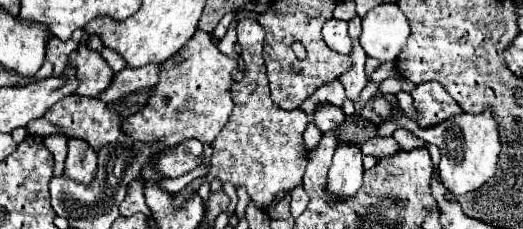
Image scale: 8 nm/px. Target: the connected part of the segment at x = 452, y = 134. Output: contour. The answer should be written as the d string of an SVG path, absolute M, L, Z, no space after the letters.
M485 109L483 113L459 113L455 117L449 117L433 127L419 129L417 137L425 139L427 143L435 143L441 151L441 163L439 163L439 175L441 181L447 185L447 189L461 197L469 191L479 189L485 185L497 169L497 159L501 153L501 137L499 137L499 123L493 117L491 109Z

